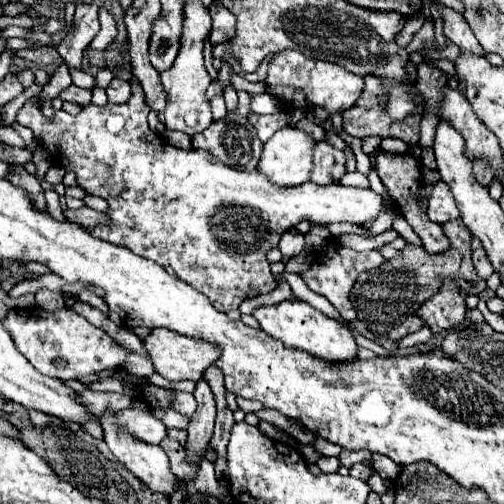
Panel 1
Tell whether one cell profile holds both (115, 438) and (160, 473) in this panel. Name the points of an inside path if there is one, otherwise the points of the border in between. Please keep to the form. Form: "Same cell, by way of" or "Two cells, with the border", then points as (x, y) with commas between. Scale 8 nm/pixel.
Same cell, by way of (152, 462)

